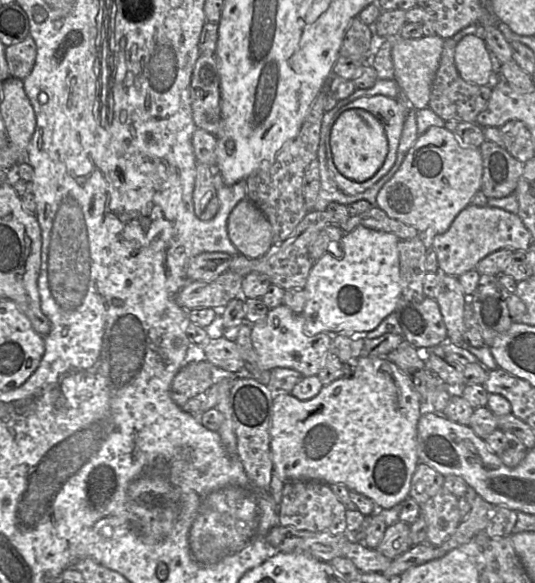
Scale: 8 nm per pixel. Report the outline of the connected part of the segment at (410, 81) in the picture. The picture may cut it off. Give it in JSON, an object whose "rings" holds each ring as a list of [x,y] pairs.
{"rings":[[[437,34],[422,36],[418,39],[404,39],[399,36],[392,39],[391,56],[394,66],[394,81],[416,110],[429,108],[432,87],[440,65],[443,46],[444,39]]]}

